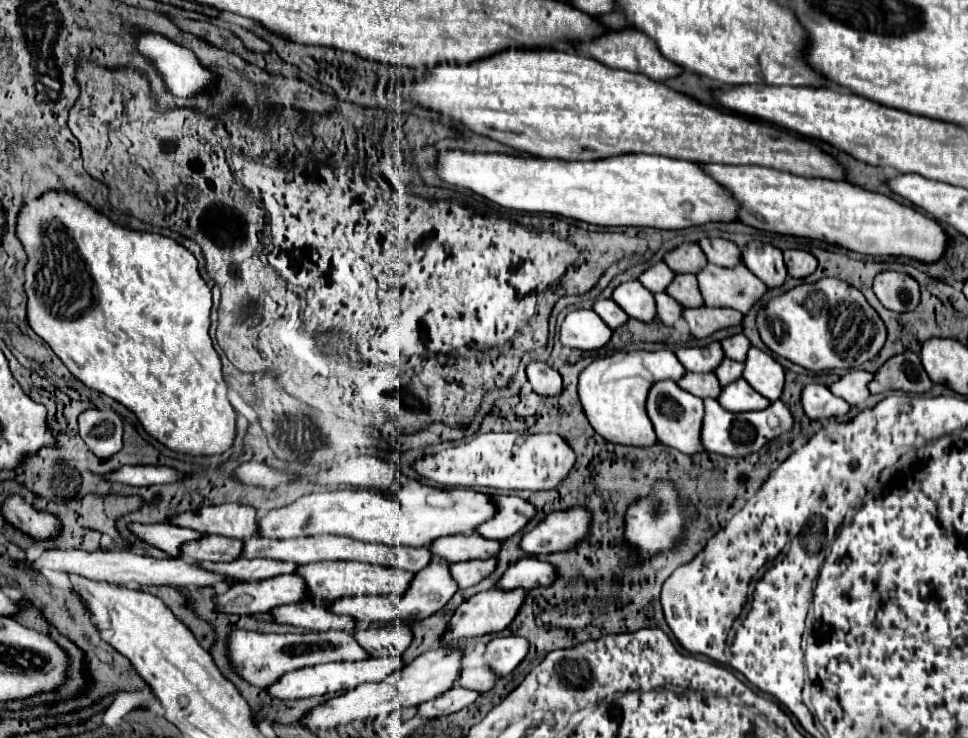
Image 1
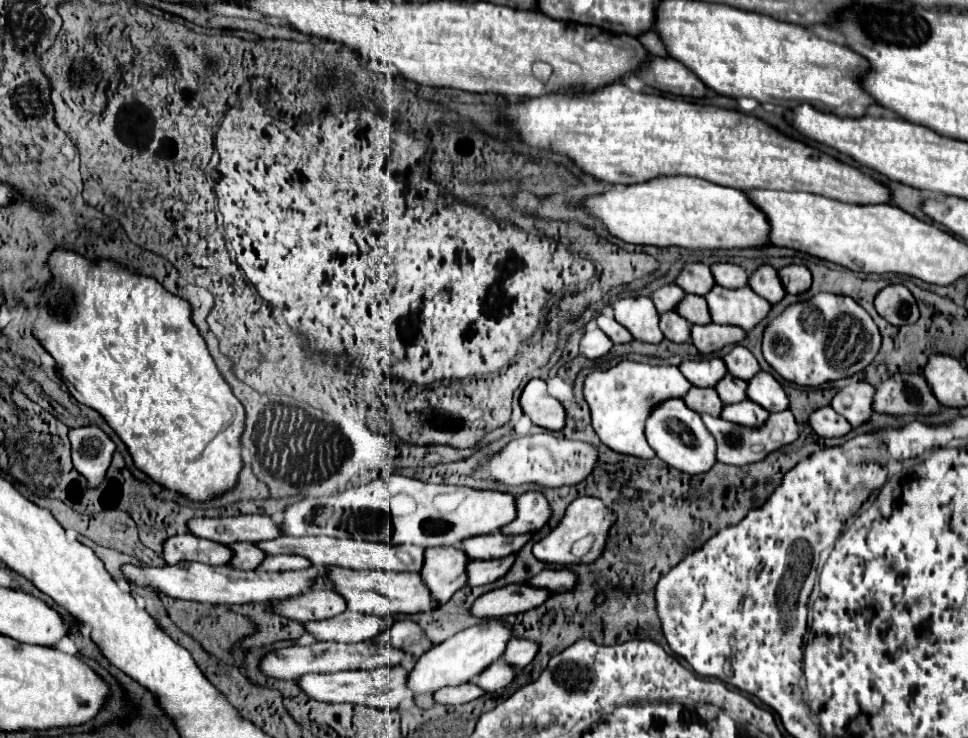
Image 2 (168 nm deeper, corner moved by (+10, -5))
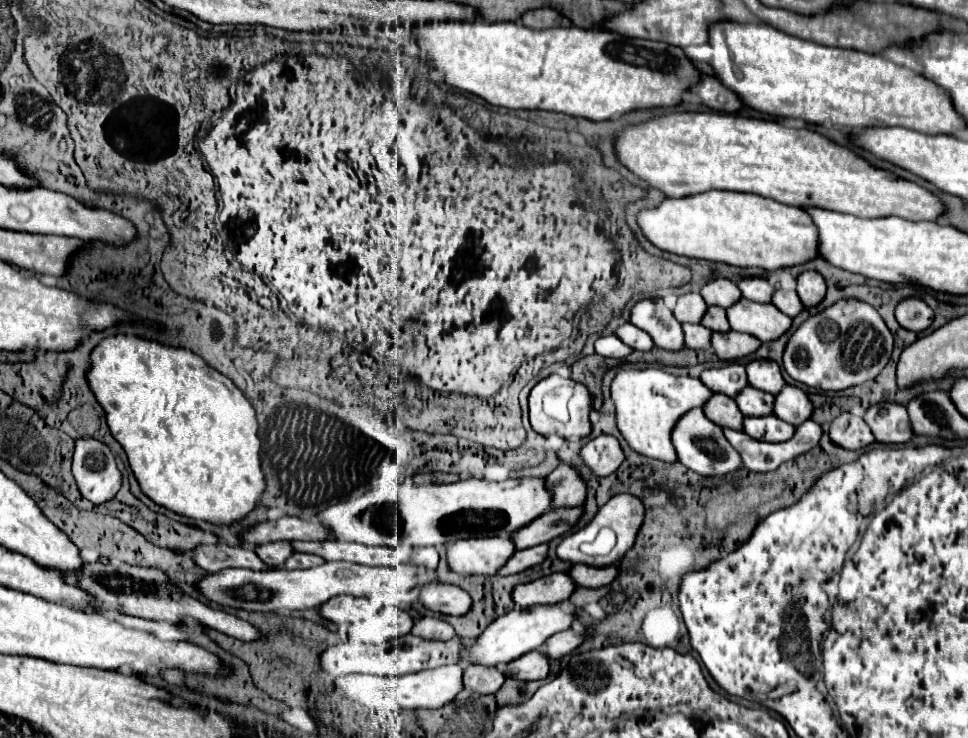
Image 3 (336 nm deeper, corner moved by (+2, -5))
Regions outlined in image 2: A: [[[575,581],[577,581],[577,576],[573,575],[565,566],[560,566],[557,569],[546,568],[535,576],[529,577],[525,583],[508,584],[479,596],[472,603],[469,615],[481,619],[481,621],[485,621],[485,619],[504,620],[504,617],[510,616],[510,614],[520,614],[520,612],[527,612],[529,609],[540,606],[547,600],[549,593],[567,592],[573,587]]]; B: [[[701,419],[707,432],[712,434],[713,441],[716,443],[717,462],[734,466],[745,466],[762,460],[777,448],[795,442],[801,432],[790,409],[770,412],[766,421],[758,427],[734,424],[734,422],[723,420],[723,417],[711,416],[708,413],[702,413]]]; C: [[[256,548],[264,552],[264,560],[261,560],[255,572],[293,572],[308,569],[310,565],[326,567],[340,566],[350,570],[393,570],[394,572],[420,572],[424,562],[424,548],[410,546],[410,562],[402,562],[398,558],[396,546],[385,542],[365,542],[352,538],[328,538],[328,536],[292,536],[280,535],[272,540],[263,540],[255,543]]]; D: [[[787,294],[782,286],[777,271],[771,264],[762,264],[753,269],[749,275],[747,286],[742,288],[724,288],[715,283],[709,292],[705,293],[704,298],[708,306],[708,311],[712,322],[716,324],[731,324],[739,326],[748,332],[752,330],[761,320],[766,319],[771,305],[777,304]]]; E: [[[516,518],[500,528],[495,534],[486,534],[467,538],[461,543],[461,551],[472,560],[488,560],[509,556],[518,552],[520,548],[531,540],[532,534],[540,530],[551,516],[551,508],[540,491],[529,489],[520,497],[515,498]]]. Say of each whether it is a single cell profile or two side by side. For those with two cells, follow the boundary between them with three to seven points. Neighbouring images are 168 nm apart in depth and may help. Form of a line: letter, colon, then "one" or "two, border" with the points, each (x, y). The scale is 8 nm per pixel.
A: two, border (524, 583), (532, 587), (540, 587), (549, 592)
B: one
C: two, border (265, 555), (279, 553), (297, 554), (305, 557), (311, 564)
D: two, border (747, 286), (763, 297), (770, 305)
E: two, border (498, 533), (518, 535), (529, 532), (531, 534)

